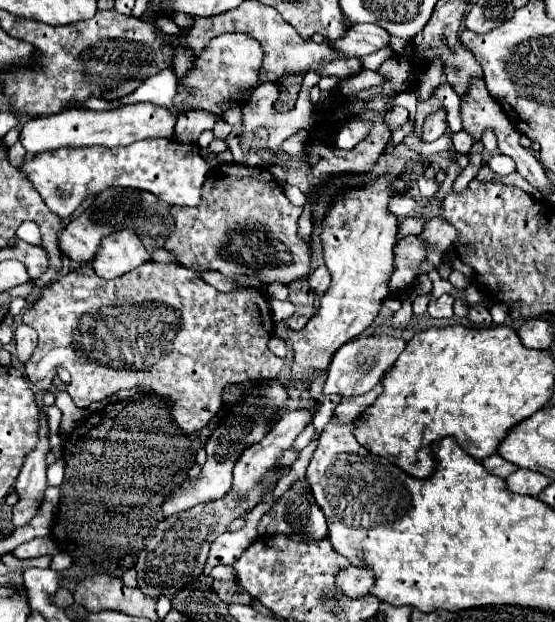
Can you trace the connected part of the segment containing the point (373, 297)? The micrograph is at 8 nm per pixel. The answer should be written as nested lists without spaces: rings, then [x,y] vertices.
[[[394,177],[378,179],[374,185],[348,191],[334,201],[328,217],[322,223],[322,245],[326,267],[332,273],[332,283],[328,291],[320,297],[320,307],[316,315],[306,323],[302,331],[290,331],[284,321],[275,323],[275,335],[292,343],[292,379],[284,381],[288,391],[288,401],[282,407],[284,413],[290,409],[308,409],[312,415],[320,409],[318,399],[308,391],[308,383],[314,373],[326,371],[334,353],[358,337],[376,319],[382,301],[390,295],[388,281],[394,271],[394,245],[398,235],[398,219],[386,211],[390,197],[390,183]]]

